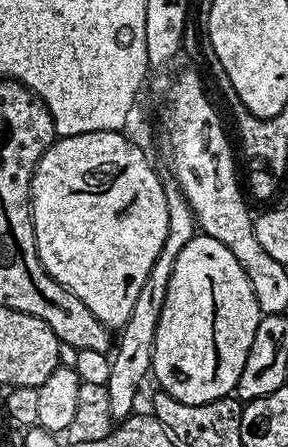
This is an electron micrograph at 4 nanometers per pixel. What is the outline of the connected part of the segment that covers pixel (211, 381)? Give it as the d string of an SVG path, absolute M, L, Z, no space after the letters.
M195 235L188 243L184 243L184 251L180 251L180 255L176 255L176 263L172 267L172 279L168 279L168 295L164 299L164 311L160 311L160 323L156 325L152 377L153 380L158 380L157 388L180 403L192 403L193 405L229 398L237 390L240 371L244 371L244 363L248 359L248 351L252 347L256 327L261 323L263 316L264 314L258 309L256 295L252 295L252 283L248 283L248 275L244 271L244 267L240 267L236 255L232 255L232 251L228 251L228 247L224 247L224 243L220 243L220 239Z

